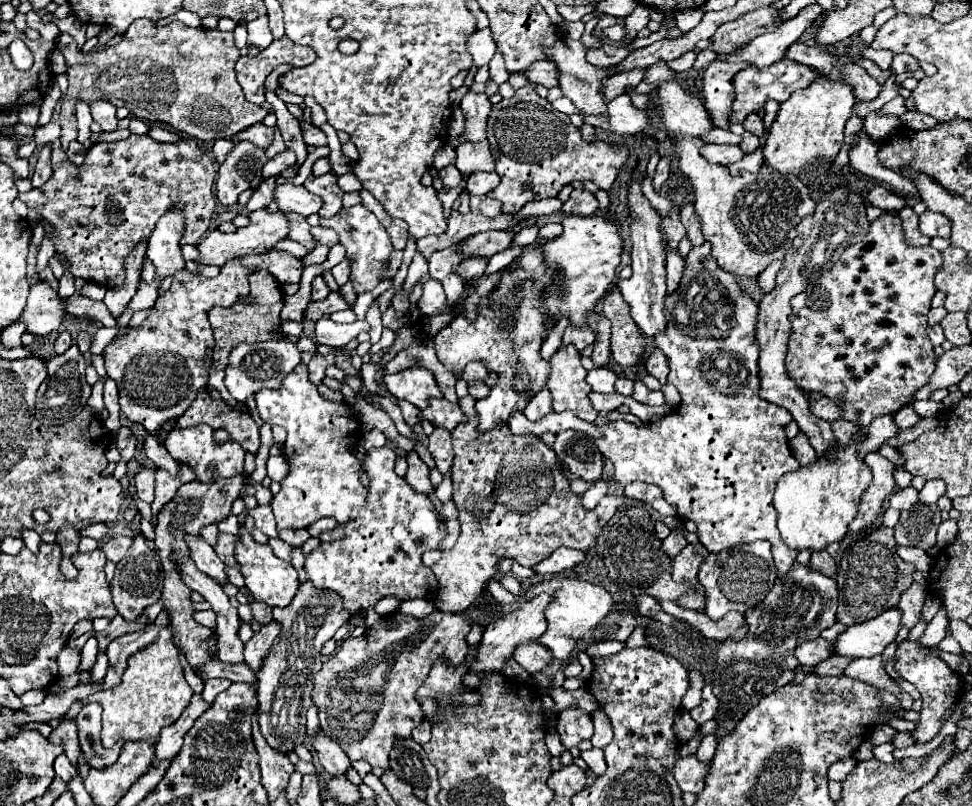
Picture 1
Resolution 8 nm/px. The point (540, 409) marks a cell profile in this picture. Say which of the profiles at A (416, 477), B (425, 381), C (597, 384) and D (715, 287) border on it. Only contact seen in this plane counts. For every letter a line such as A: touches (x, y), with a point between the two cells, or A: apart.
A: apart
B: apart
C: apart
D: touches (535, 421)

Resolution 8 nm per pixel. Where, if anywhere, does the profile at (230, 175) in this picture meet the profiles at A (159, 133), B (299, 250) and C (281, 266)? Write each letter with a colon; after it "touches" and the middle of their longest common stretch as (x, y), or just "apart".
A: apart
B: apart
C: apart

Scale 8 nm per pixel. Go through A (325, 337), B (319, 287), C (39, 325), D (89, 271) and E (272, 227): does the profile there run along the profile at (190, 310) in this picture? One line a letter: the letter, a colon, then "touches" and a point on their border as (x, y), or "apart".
A: apart
B: apart
C: apart
D: apart
E: touches (229, 260)

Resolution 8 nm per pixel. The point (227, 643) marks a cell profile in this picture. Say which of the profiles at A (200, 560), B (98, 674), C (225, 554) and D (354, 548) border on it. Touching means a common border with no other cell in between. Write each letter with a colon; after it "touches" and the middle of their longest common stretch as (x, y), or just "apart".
A: touches (204, 573)
B: apart
C: apart
D: apart

